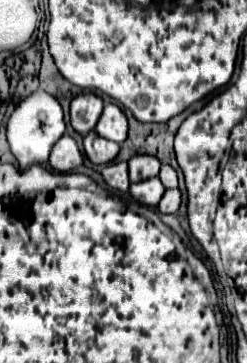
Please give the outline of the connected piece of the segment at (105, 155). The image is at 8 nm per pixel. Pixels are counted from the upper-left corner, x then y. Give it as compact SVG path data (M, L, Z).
M90 132L84 136L84 152L94 164L110 164L116 158L118 150L120 146L116 142L104 140L96 132Z

